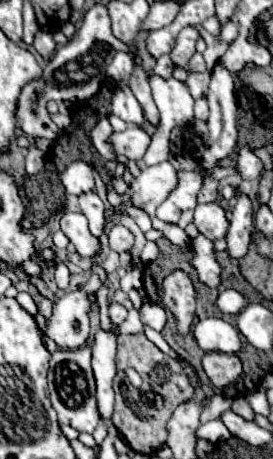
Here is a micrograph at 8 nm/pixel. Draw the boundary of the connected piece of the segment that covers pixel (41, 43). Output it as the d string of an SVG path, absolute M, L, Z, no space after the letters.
M38 29L36 31L36 37L34 37L34 49L44 57L44 59L48 59L52 53L54 53L54 49L56 49L56 43L54 43L54 39L52 39L52 35L48 33L48 31L42 31L42 29Z

